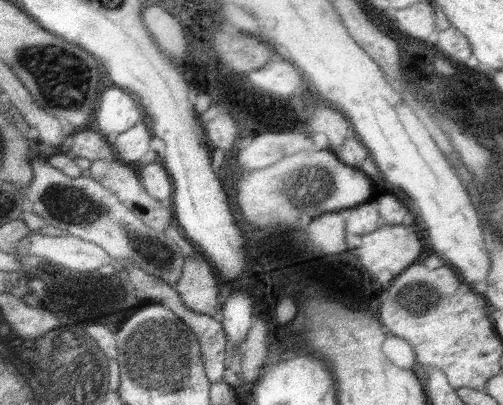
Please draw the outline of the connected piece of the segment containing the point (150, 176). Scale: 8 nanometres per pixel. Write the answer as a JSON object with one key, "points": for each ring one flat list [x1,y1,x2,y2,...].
{"points":[[152,158,144,160,138,178,140,178,140,184,144,186,144,190,146,190,152,198,156,198,158,202,170,204,172,180,170,180,168,172,164,170,162,162,154,162]]}

